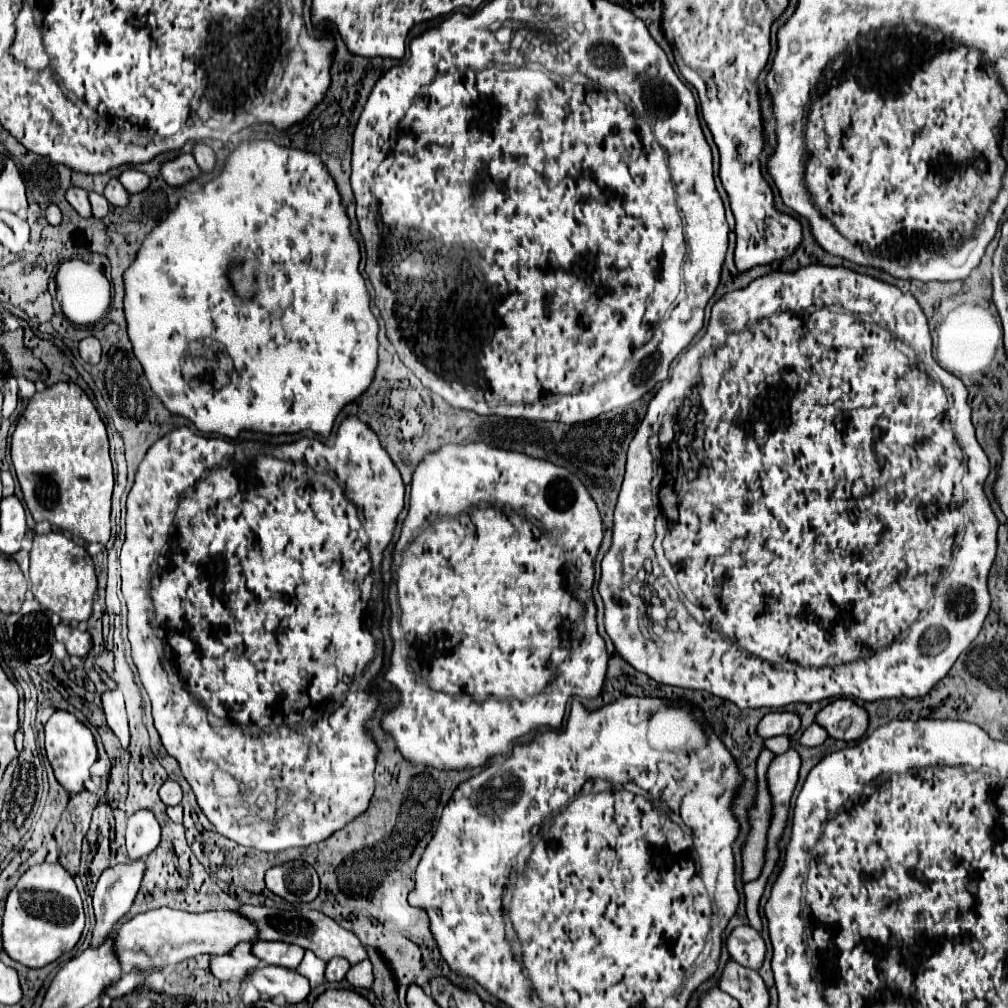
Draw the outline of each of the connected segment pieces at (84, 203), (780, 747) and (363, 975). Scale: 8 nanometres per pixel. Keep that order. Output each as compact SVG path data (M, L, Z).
M68 189L66 199L78 211L78 215L92 217L92 207L90 207L90 201L88 201L88 193L84 189Z
M778 735L778 737L774 737L774 739L768 739L768 741L766 741L766 749L776 751L776 755L780 755L780 753L784 753L786 749L790 749L790 737L788 737L788 735Z
M362 961L360 965L352 965L350 971L348 971L346 981L348 981L352 987L372 989L374 975L372 975L372 965L370 965L370 961Z

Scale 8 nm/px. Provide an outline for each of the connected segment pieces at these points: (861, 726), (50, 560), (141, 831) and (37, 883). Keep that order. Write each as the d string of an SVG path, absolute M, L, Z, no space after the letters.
M836 699L816 715L816 723L826 725L834 739L856 741L868 729L868 711L852 699Z
M50 531L46 535L34 535L30 551L30 579L32 593L46 609L60 615L66 621L86 621L92 613L92 601L96 593L94 563L82 545L76 545L62 531Z
M138 809L126 829L126 847L130 859L150 855L160 843L160 823L150 809Z
M42 863L30 867L10 891L2 923L2 941L6 953L26 967L40 969L70 951L84 929L82 899L72 875L60 863Z

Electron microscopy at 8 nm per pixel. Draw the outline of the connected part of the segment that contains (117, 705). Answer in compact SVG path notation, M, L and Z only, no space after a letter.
M120 689L106 691L102 695L104 703L104 713L108 727L114 731L114 735L120 739L122 747L126 749L130 745L130 731L128 731L128 717L126 717L126 707L124 707L124 697Z

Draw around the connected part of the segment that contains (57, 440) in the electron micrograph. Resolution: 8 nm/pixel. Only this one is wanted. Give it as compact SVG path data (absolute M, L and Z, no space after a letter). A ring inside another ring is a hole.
M56 383L38 391L30 397L26 411L18 419L12 433L10 455L16 477L20 481L24 501L34 517L34 521L48 521L58 529L66 529L76 537L86 539L86 543L106 543L110 539L110 501L114 487L114 471L108 455L106 427L88 399L88 395L76 383Z

